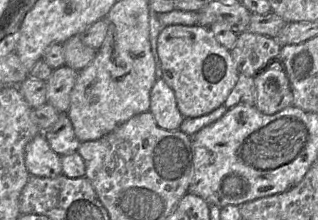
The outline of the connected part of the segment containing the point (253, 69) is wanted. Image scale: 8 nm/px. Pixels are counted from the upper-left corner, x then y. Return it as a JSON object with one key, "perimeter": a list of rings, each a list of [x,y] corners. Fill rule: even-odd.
{"perimeter":[[[246,30],[239,33],[230,51],[239,75],[255,77],[271,61],[278,60],[280,49],[276,39]]]}

